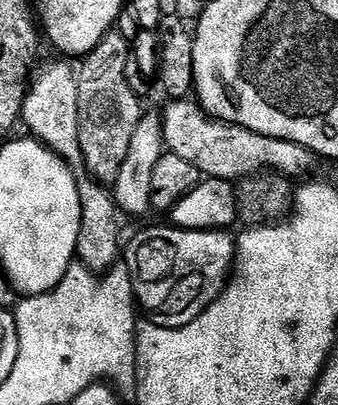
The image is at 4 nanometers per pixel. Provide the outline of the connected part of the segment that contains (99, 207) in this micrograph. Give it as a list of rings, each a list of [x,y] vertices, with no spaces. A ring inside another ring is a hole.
[[[52,61],[40,74],[37,72],[31,78],[24,94],[24,111],[22,114],[22,125],[29,129],[31,136],[42,145],[47,145],[53,153],[57,153],[67,163],[68,168],[74,175],[74,183],[78,187],[78,199],[82,199],[82,227],[78,231],[78,243],[76,244],[76,257],[92,273],[101,275],[108,272],[113,265],[117,264],[122,253],[122,241],[120,245],[120,225],[116,222],[118,210],[115,200],[107,188],[97,181],[87,167],[84,166],[82,147],[78,143],[78,87],[76,86],[77,70],[67,65],[69,62]]]

